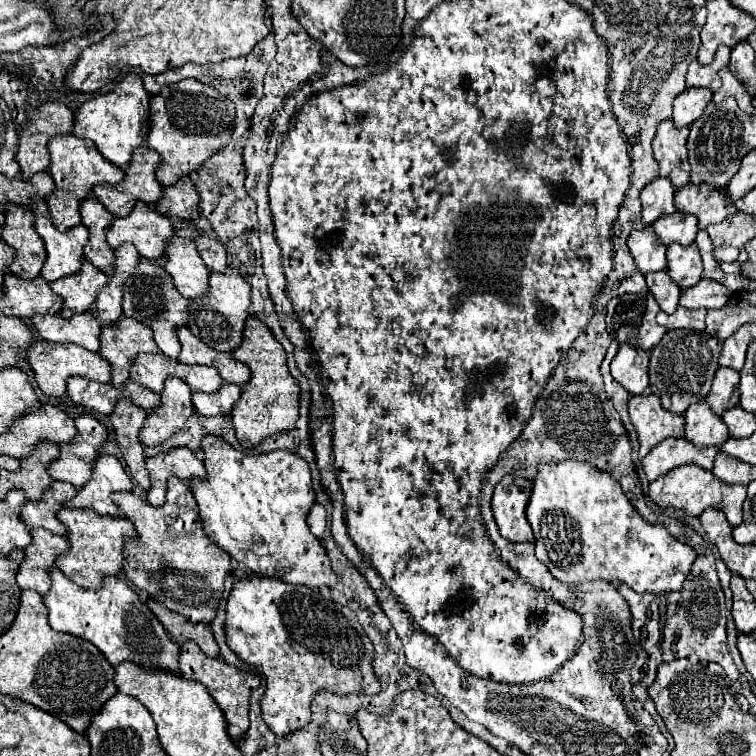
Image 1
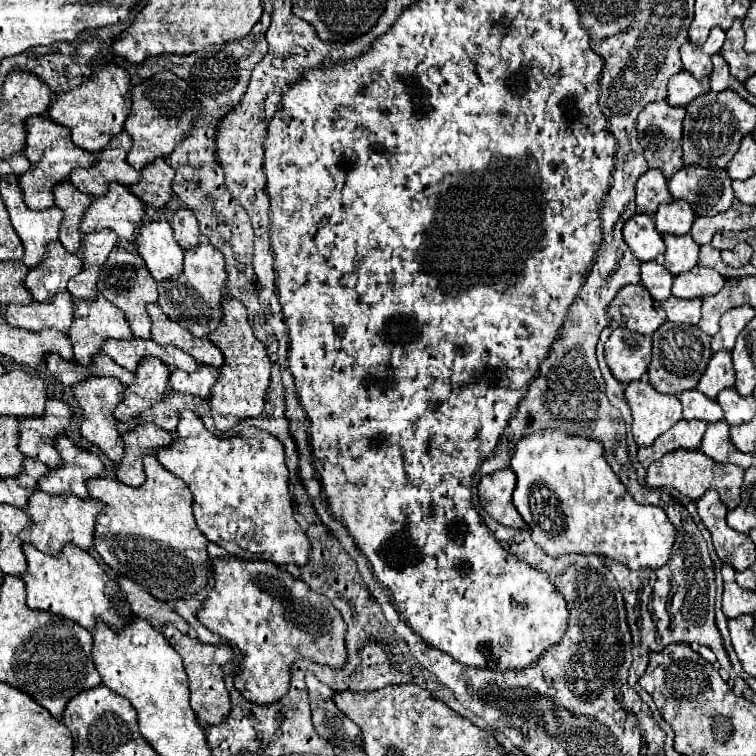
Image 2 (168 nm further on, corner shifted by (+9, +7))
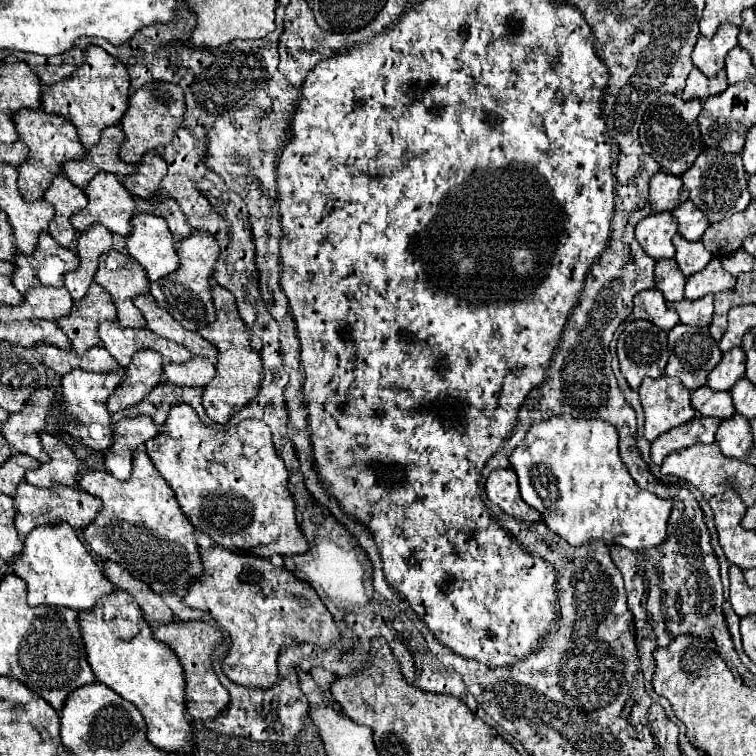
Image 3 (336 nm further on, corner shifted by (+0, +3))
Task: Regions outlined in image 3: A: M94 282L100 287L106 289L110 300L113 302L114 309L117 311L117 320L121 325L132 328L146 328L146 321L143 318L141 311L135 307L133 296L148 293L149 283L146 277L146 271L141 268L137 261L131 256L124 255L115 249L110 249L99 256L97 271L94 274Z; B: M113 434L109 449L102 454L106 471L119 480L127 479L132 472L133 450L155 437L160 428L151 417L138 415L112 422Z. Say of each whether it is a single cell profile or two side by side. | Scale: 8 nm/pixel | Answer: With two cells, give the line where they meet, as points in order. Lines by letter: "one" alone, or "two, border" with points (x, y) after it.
A: one
B: one

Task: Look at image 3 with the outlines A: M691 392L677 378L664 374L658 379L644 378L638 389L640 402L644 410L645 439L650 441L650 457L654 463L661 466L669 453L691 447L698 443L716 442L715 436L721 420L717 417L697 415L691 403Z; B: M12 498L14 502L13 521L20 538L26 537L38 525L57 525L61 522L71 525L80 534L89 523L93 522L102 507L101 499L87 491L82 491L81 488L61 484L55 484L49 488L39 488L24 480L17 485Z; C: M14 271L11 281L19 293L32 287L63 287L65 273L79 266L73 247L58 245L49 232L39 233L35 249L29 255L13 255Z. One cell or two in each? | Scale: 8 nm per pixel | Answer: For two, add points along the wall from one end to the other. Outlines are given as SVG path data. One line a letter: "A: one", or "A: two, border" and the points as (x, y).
A: two, border (696, 414), (693, 418), (670, 428), (650, 442)
B: one
C: one

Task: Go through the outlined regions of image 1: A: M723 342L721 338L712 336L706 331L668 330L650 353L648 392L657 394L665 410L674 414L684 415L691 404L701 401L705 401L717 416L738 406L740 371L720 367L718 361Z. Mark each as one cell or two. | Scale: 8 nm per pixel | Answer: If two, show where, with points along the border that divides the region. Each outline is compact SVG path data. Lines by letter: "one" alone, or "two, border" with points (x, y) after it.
A: two, border (720, 367), (714, 373), (710, 388), (703, 398), (704, 400)

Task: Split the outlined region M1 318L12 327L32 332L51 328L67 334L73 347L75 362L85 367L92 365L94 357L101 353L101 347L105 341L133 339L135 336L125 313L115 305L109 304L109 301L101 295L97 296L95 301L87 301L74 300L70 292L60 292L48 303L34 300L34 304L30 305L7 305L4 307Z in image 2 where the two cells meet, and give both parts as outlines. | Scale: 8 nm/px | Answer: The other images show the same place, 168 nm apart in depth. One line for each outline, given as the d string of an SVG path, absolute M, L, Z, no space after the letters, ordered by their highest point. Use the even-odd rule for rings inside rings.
M60 292L48 303L34 300L34 304L30 305L7 305L1 318L12 327L32 332L51 328L68 334L74 323L73 302L74 298L70 292Z
M101 295L95 301L74 300L74 323L67 334L73 347L75 362L89 367L93 363L94 357L101 353L101 347L109 339L126 340L135 336L129 326L125 313L109 304L109 301Z

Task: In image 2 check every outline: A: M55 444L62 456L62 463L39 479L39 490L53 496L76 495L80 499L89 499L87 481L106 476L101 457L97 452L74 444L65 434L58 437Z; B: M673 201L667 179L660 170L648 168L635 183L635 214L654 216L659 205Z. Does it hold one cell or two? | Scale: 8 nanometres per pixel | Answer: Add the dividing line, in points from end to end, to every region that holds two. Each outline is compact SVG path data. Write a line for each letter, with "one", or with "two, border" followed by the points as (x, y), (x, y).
A: one
B: one

